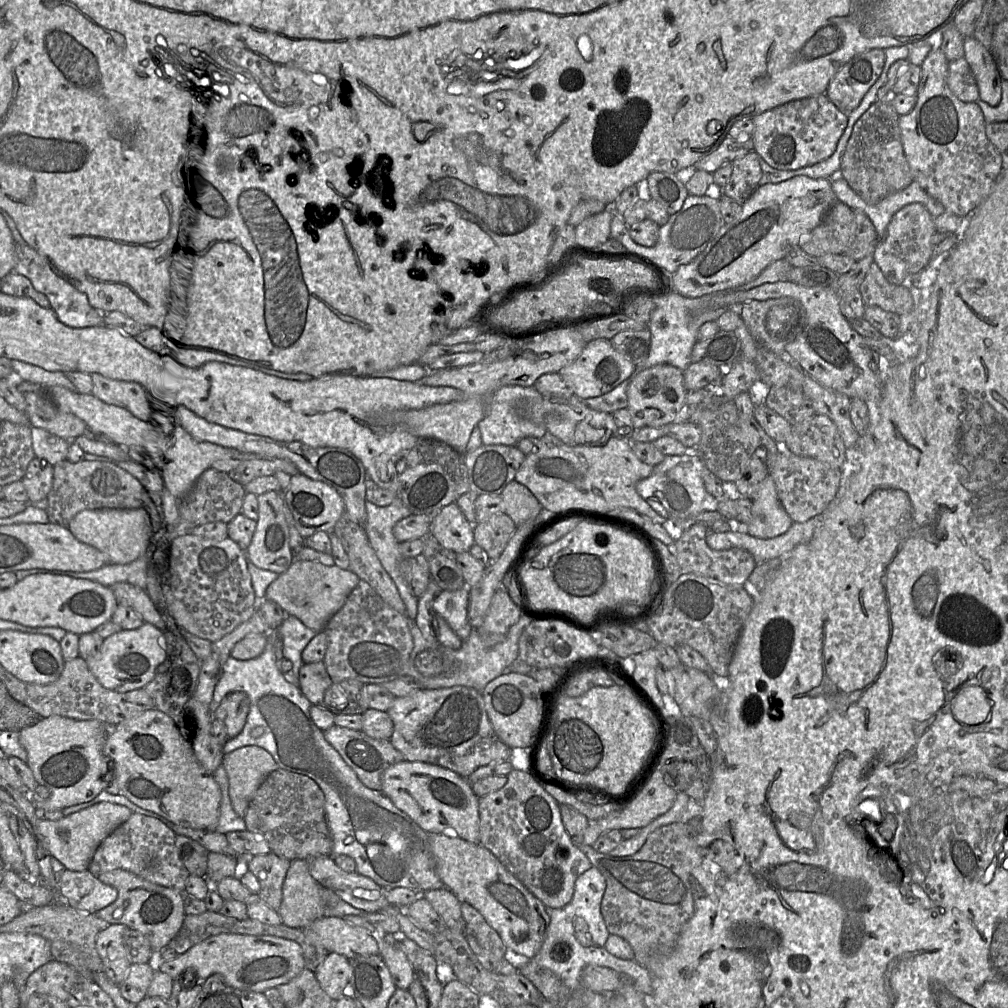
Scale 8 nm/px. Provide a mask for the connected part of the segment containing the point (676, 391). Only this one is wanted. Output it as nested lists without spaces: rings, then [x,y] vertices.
[[[659,364],[632,376],[627,390],[628,410],[635,429],[661,427],[679,420],[687,409],[684,371],[669,364]]]

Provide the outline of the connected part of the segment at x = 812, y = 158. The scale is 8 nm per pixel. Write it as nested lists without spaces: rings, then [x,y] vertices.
[[[820,94],[767,110],[753,118],[753,150],[772,168],[796,170],[829,158],[837,147],[847,124],[847,114]]]

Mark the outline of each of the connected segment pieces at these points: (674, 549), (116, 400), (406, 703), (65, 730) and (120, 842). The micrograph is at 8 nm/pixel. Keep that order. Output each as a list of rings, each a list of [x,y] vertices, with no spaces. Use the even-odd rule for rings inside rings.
[[[696,522],[684,530],[681,537],[674,544],[667,545],[672,554],[677,558],[682,574],[696,574],[717,584],[743,586],[756,567],[753,556],[741,548],[731,548],[728,550],[711,549],[706,543],[708,532],[711,531],[704,523]]]
[[[98,373],[90,374],[92,395],[106,404],[128,410],[142,422],[149,422],[152,406],[145,395],[145,389],[135,382],[115,380]]]
[[[466,686],[420,689],[395,698],[387,712],[393,721],[389,740],[406,761],[438,765],[467,778],[479,767],[509,760],[511,748],[494,732],[482,691]]]
[[[50,716],[46,718],[41,718],[36,724],[25,727],[19,731],[19,742],[22,747],[26,750],[27,753],[27,766],[31,769],[33,776],[36,782],[39,785],[45,786],[49,792],[50,797],[47,800],[39,801],[33,799],[33,791],[32,796],[30,796],[30,802],[36,808],[44,809],[44,810],[62,810],[66,807],[89,802],[96,798],[99,793],[104,790],[104,783],[103,783],[103,775],[107,771],[107,765],[105,763],[105,755],[104,755],[104,745],[107,740],[107,725],[98,721],[98,720],[74,720],[67,717],[62,716]]]
[[[138,813],[114,830],[98,847],[90,865],[89,872],[98,877],[116,869],[126,870],[138,877],[159,886],[183,893],[185,882],[190,876],[175,847],[176,834],[165,824]]]

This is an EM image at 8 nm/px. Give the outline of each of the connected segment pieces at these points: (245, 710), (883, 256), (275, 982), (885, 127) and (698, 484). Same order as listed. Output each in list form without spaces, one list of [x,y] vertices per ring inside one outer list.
[[[232,692],[224,697],[214,712],[214,718],[224,722],[230,738],[238,735],[250,711],[250,699],[244,692]]]
[[[910,203],[894,214],[872,256],[887,281],[900,285],[907,277],[920,272],[929,263],[934,247],[944,240],[946,235],[953,234],[938,232],[930,212],[923,204]]]
[[[220,934],[203,940],[170,961],[155,959],[154,968],[172,979],[192,968],[197,974],[197,984],[201,986],[209,976],[219,974],[229,987],[263,993],[289,982],[302,972],[305,964],[302,948],[293,940],[270,935]]]
[[[889,100],[874,102],[854,124],[841,158],[839,176],[868,204],[878,203],[913,181],[902,145],[898,119],[899,115]]]
[[[698,454],[668,455],[653,473],[636,484],[638,494],[663,518],[685,522],[703,510],[703,501],[710,495],[704,486],[704,469],[708,469]]]

